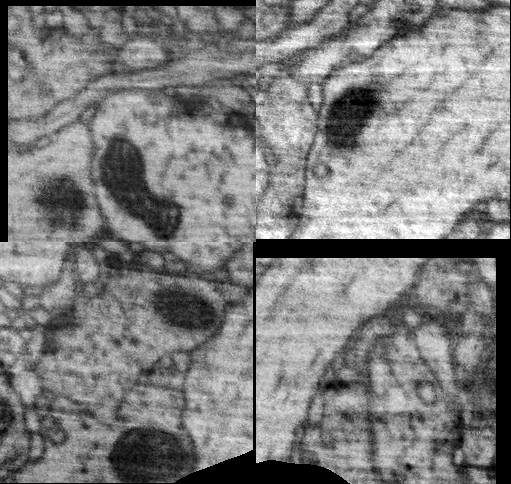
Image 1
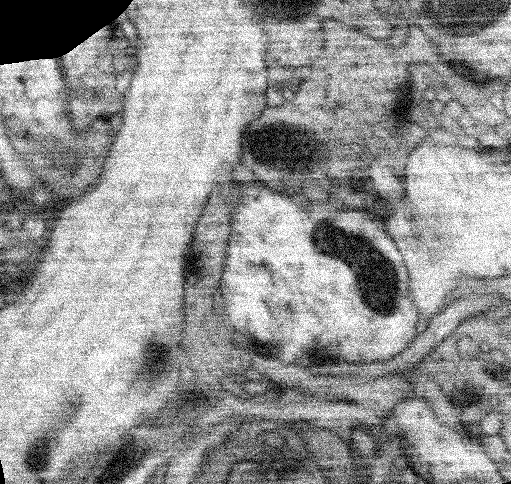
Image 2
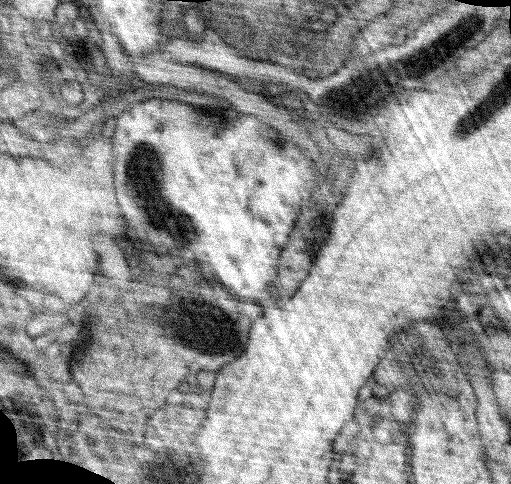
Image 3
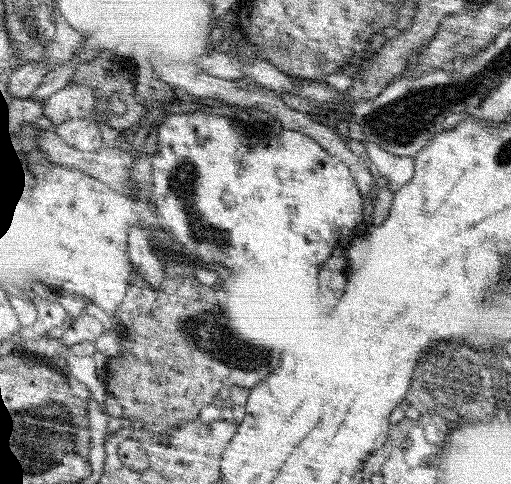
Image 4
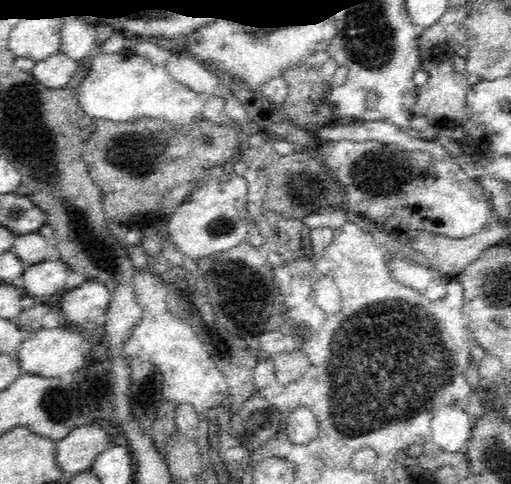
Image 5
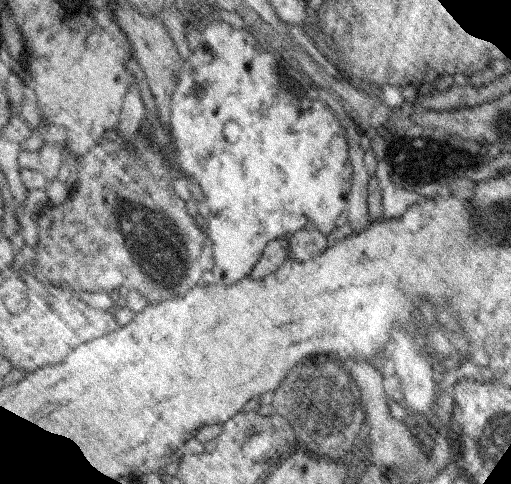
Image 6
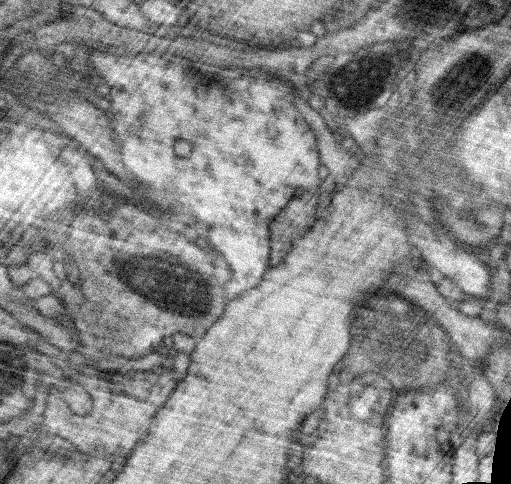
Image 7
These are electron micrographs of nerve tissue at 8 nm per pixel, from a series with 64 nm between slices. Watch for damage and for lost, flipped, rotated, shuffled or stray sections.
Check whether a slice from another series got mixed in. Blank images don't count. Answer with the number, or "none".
5

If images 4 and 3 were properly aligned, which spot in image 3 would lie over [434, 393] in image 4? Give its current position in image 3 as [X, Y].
[400, 370]

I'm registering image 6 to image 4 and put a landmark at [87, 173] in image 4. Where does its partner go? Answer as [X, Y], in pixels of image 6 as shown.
[127, 32]

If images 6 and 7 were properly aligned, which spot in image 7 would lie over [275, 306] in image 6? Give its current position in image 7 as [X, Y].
[308, 278]

